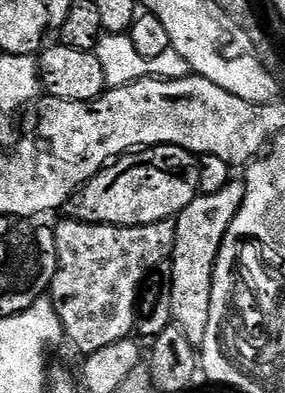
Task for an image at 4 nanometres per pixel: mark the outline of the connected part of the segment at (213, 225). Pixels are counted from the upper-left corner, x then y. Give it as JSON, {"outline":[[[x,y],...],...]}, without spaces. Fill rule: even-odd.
{"outline":[[[243,182],[227,183],[218,193],[197,194],[190,205],[175,220],[174,249],[170,256],[172,264],[171,315],[173,322],[182,329],[190,343],[199,347],[204,343],[206,327],[210,319],[210,297],[213,296],[213,269],[226,229],[238,213],[244,200]]]}

